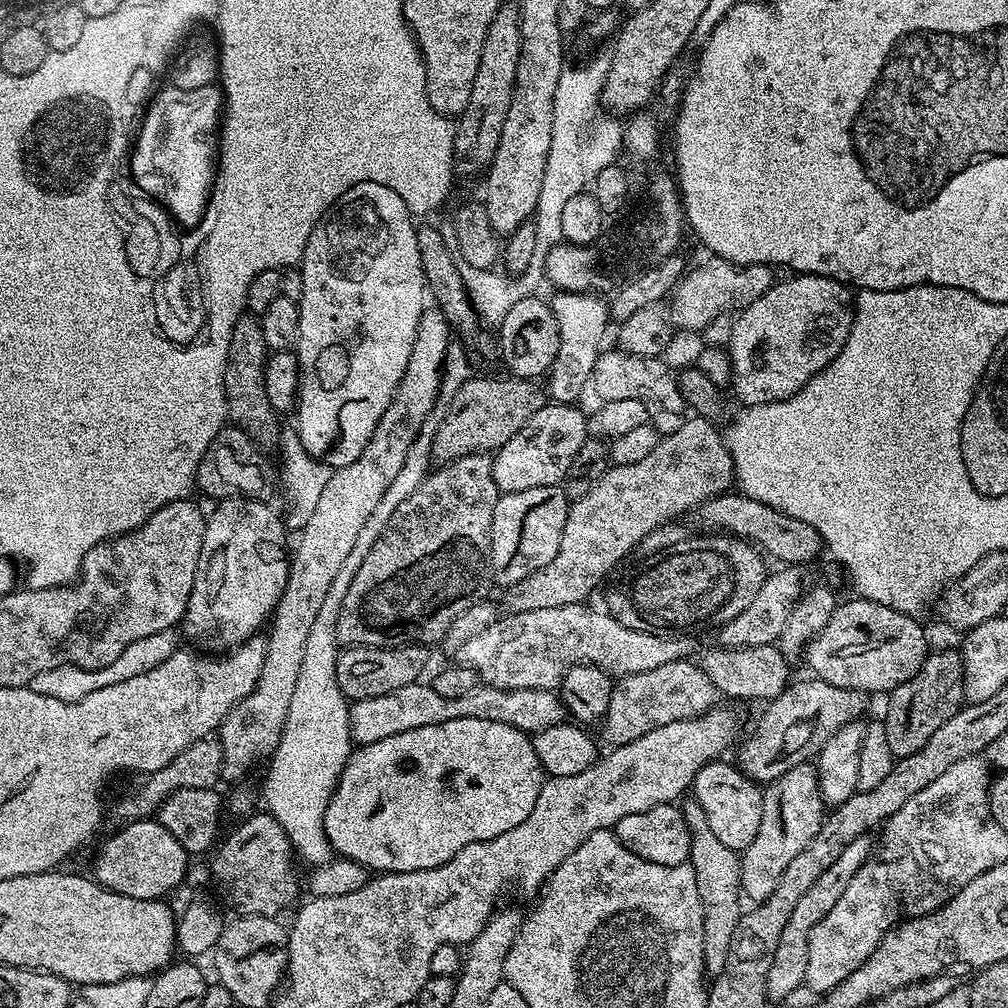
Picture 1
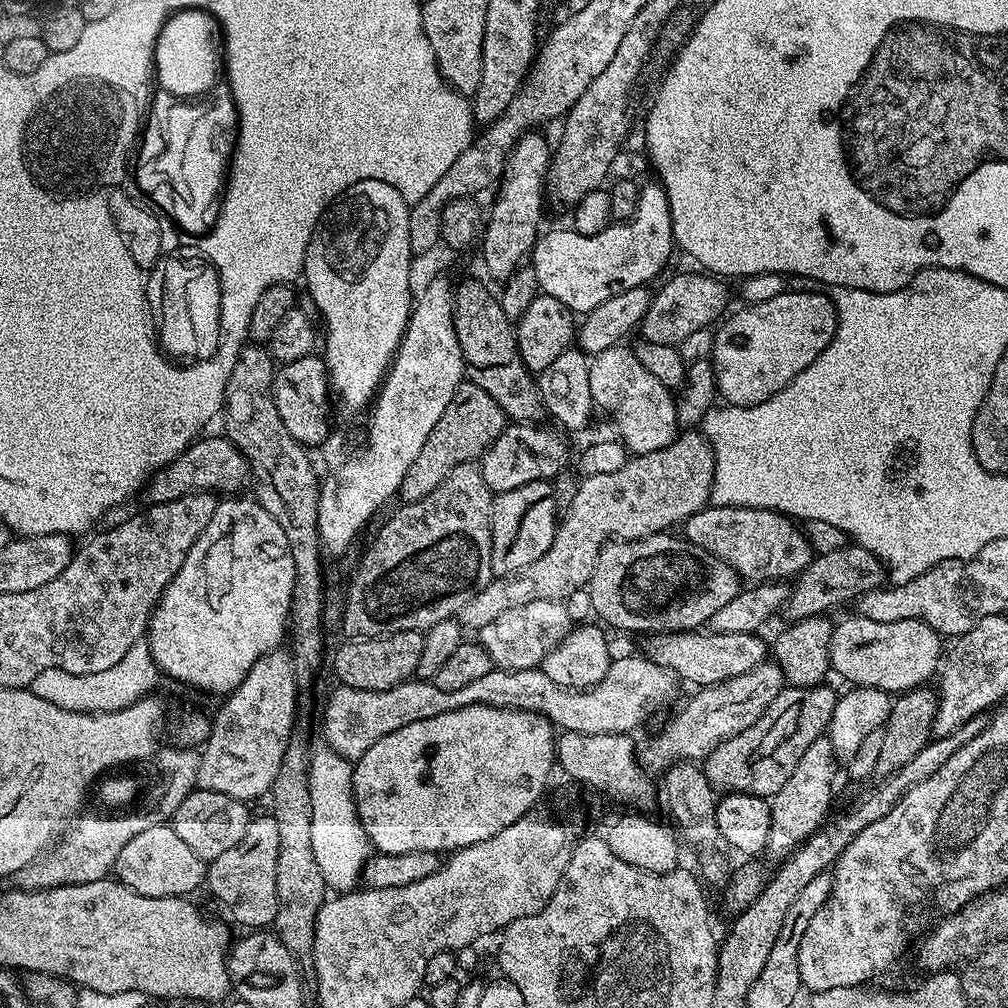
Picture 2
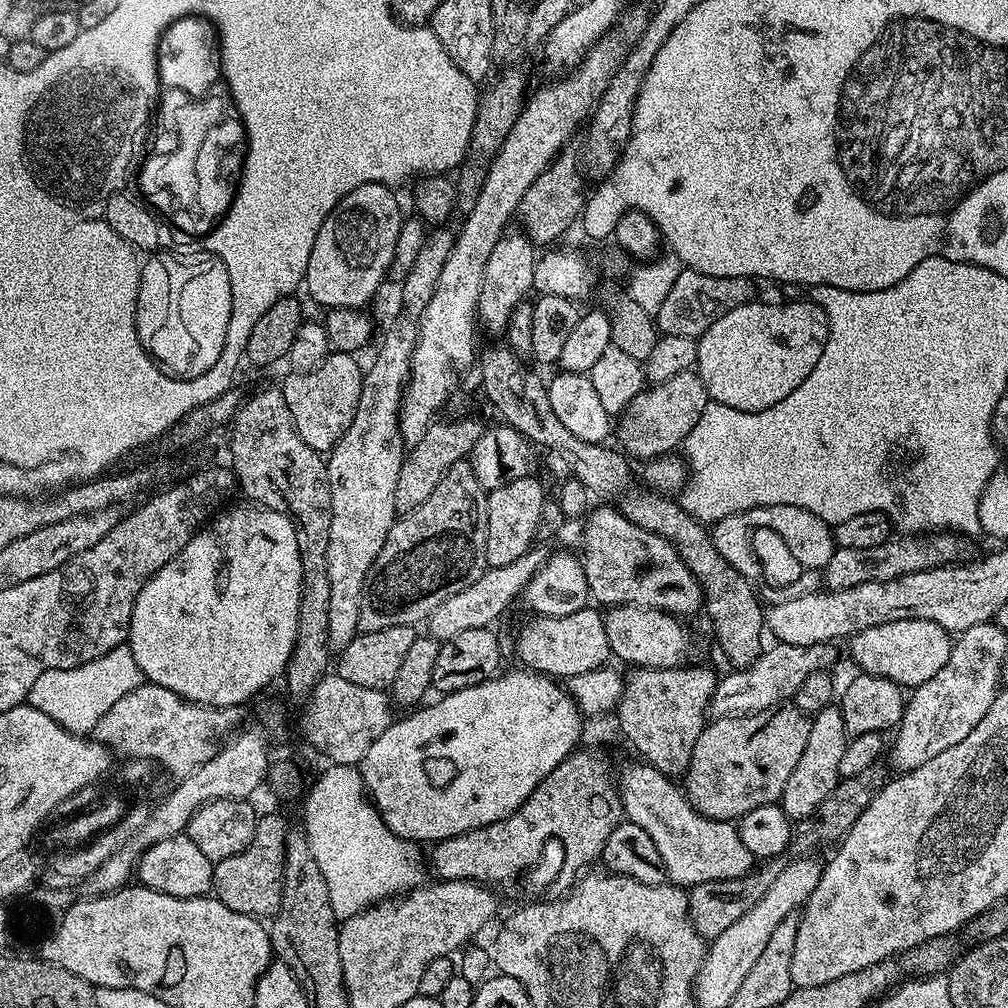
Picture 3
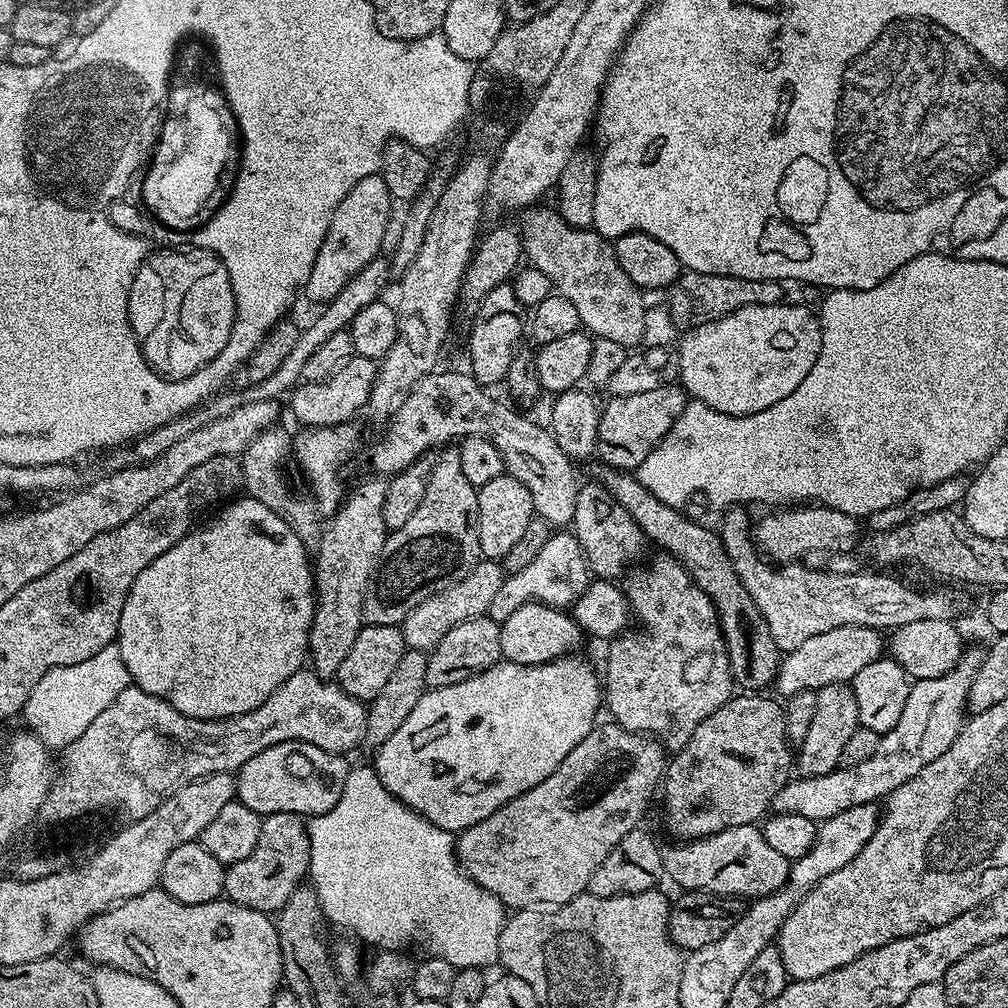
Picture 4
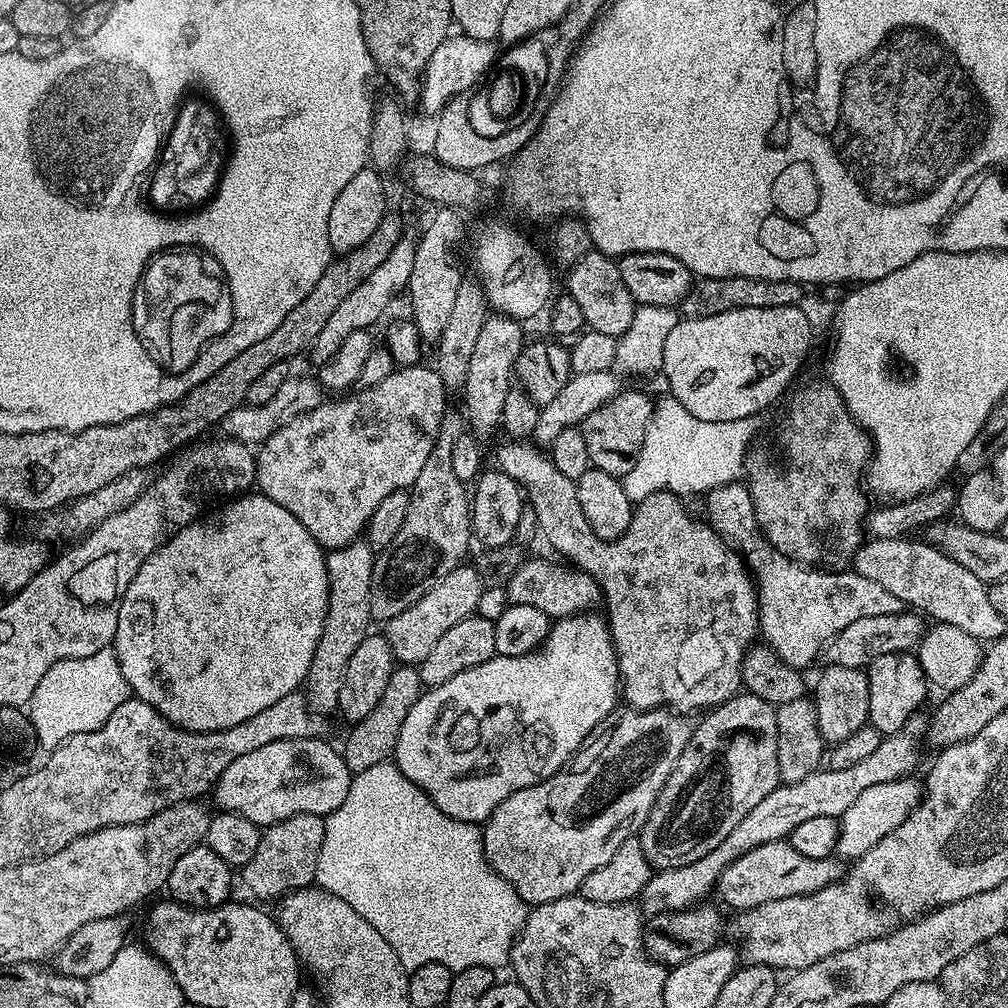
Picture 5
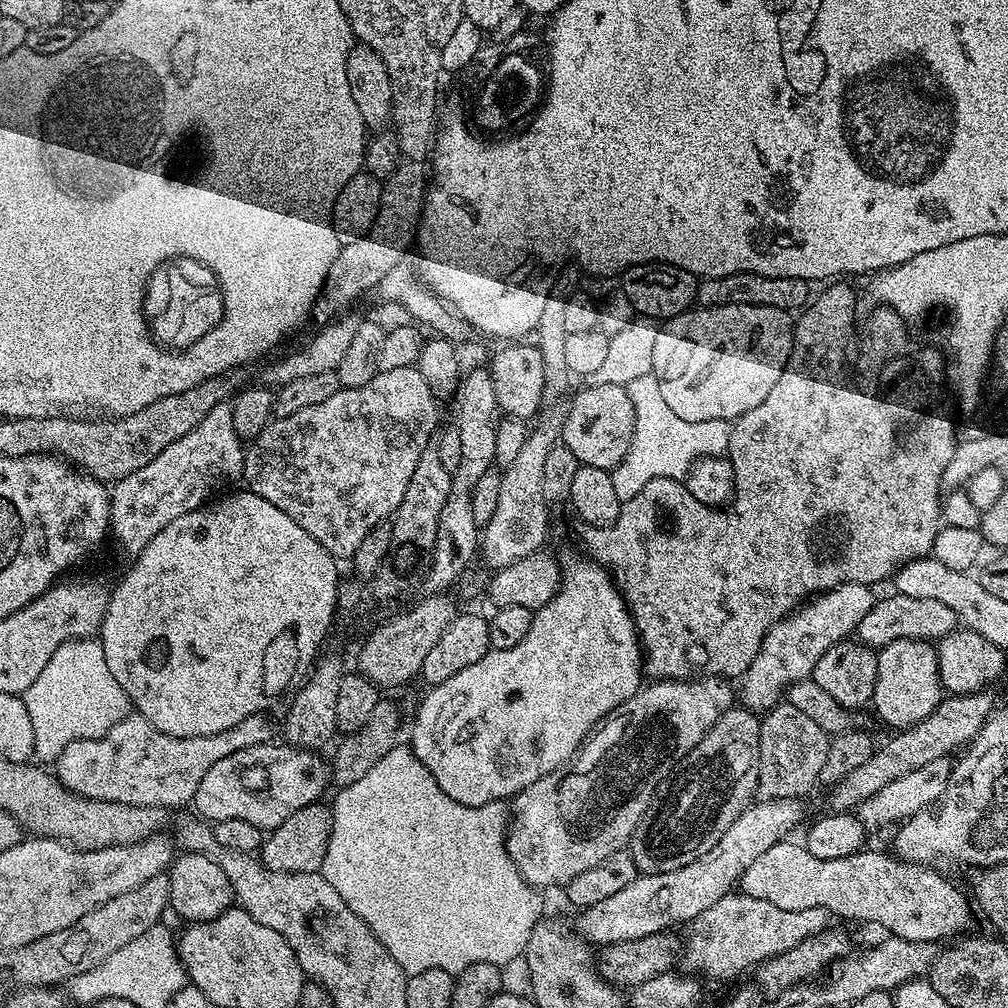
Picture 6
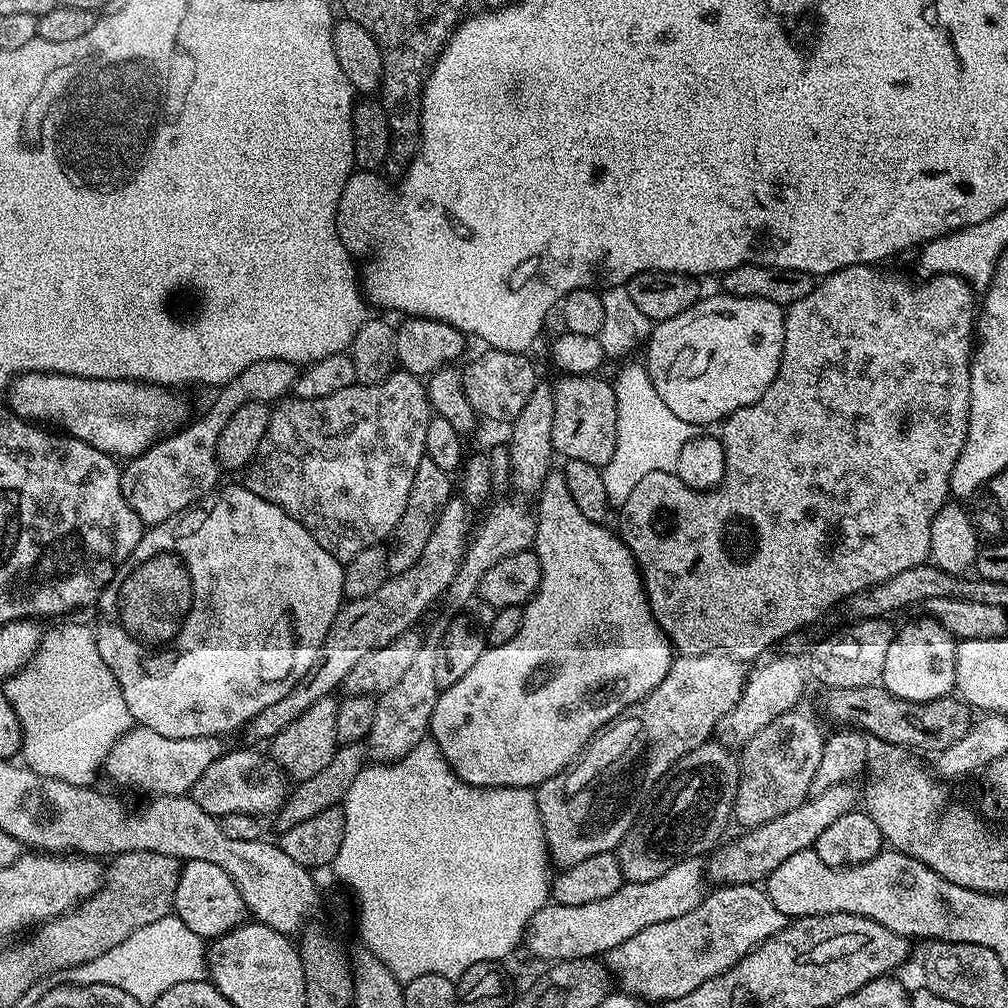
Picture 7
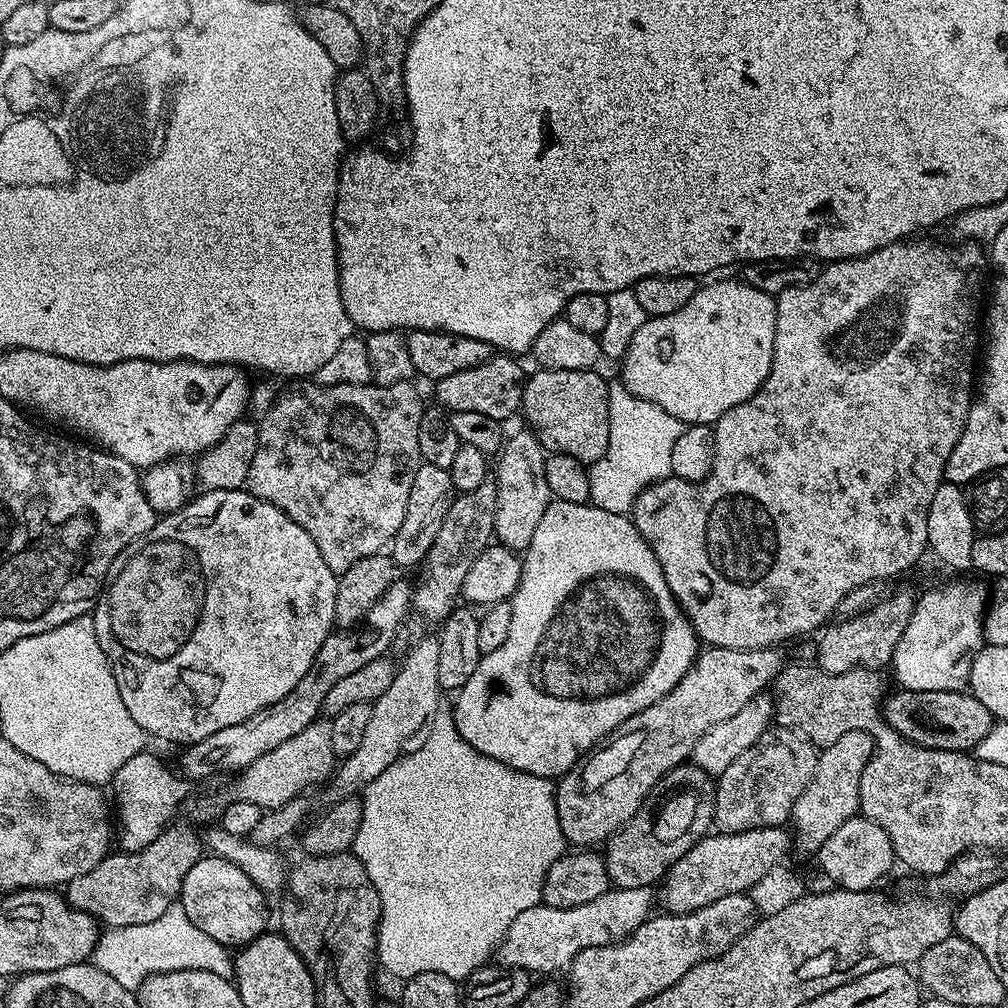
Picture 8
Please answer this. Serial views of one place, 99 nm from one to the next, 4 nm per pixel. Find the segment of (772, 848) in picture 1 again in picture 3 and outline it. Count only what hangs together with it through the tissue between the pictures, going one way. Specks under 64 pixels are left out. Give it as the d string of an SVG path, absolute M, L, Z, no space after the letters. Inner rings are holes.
M829 706L811 717L810 738L806 738L806 750L802 750L802 758L798 758L798 766L794 766L794 774L786 782L783 794L778 801L788 819L799 822L814 814L818 802L834 790L834 786L842 779L838 765L842 762L842 753L849 742L848 731L844 728L844 719L839 707Z

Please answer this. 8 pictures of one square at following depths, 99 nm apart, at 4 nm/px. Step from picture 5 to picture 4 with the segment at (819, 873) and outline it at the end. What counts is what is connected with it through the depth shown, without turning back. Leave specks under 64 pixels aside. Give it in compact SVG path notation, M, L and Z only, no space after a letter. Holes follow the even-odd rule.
M756 824L734 826L701 840L675 843L663 849L664 875L680 890L712 892L715 896L733 898L759 898L774 894L788 881L790 861L771 848Z

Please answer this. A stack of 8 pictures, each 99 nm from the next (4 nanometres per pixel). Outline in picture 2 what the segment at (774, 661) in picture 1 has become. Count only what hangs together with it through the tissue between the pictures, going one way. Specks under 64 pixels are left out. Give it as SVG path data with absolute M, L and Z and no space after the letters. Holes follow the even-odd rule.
M707 630L652 634L647 637L646 656L658 666L670 670L681 681L689 680L690 683L696 684L692 686L707 686L738 678L738 674L746 674L765 663L770 648L767 643L764 645L762 637L763 635L755 632L718 634Z

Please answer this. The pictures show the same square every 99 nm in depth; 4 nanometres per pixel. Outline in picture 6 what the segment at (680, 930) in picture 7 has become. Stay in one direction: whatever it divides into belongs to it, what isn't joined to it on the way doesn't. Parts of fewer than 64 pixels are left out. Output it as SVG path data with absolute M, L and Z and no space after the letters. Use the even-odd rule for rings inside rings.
M733 890L688 923L685 931L688 933L682 936L682 964L688 967L685 969L689 973L701 977L732 980L747 968L755 969L770 958L798 946L798 942L825 931L829 927L828 920L830 913L821 908L778 910L778 906L762 898L750 898L744 892Z

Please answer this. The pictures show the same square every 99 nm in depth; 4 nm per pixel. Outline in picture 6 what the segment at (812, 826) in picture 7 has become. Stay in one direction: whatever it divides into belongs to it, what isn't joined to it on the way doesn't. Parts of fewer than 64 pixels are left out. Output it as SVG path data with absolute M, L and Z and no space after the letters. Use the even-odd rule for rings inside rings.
M991 691L971 692L965 696L955 694L941 699L940 705L926 718L922 718L913 727L905 728L892 734L884 745L877 747L862 766L850 770L850 774L842 777L838 783L831 785L832 797L828 800L828 808L834 812L852 812L864 800L895 779L903 778L922 766L929 765L936 758L951 757L955 748L963 749L976 739L982 726L993 715Z

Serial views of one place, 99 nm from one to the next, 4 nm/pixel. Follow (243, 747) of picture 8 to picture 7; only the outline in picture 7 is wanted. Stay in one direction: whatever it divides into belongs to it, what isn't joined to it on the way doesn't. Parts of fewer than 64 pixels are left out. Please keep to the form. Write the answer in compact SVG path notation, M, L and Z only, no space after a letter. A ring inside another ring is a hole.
M448 500L442 514L438 514L438 522L434 522L434 530L430 530L422 558L418 558L418 562L414 562L410 570L397 576L389 575L384 584L374 590L374 594L349 599L341 607L322 642L322 650L318 650L314 666L306 670L306 674L294 685L290 694L286 694L286 698L278 698L274 706L266 706L266 710L248 721L246 733L248 732L250 739L264 742L273 740L279 732L286 730L286 726L290 726L290 722L306 714L306 710L310 710L310 706L314 706L318 698L333 695L337 691L335 688L339 689L343 685L346 674L350 674L350 670L354 670L354 666L358 666L358 661L366 658L366 654L386 646L403 632L417 627L420 615L443 597L450 582L454 582L454 574L458 574L458 566L470 543L468 515L470 509L463 500Z

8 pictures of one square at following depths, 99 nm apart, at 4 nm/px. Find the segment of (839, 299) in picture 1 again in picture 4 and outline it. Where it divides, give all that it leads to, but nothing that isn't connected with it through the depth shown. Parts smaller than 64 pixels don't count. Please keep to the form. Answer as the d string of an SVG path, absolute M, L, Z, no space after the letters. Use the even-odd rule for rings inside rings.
M788 303L746 306L742 310L734 310L734 314L726 314L726 318L687 329L678 340L678 380L685 393L691 399L701 400L706 406L731 416L758 414L758 410L766 410L782 402L786 394L794 394L794 390L798 390L798 385L802 383L802 378L810 374L810 366L818 362L822 330L813 309L811 312L800 304Z

